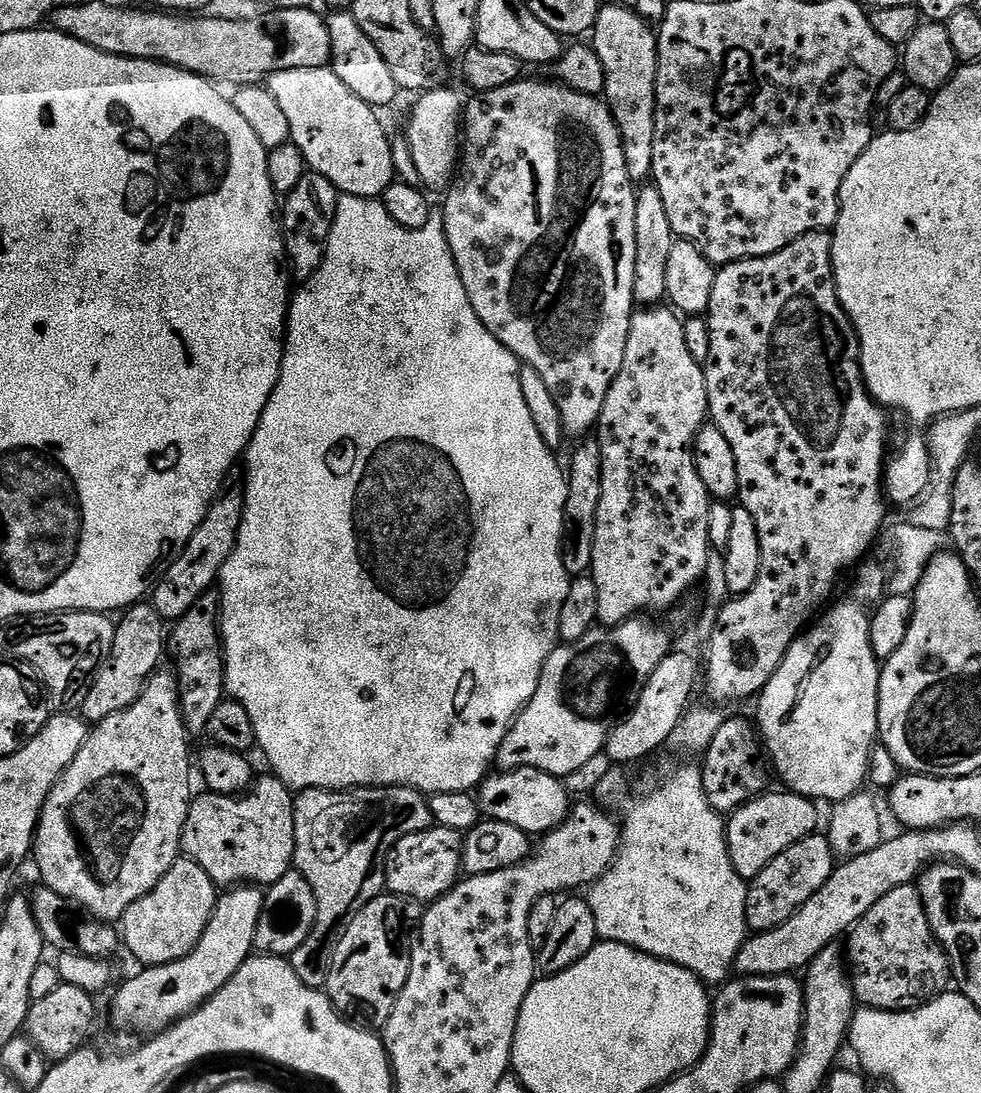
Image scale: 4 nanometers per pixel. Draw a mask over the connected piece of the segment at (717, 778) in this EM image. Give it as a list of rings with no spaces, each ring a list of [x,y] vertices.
[[[731,715],[724,719],[722,726],[718,726],[718,734],[714,734],[710,746],[704,749],[702,759],[704,759],[704,764],[702,763],[700,773],[702,774],[702,786],[706,790],[706,802],[710,802],[710,806],[718,813],[737,812],[739,808],[746,806],[746,802],[769,791],[770,761],[762,747],[759,731],[751,719],[743,720],[740,716]]]

